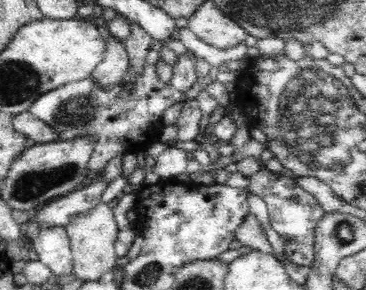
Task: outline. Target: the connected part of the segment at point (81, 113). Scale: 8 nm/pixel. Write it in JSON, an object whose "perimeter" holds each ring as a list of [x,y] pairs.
{"perimeter":[[[148,51],[146,65],[142,67],[135,78],[135,87],[130,95],[123,95],[122,84],[110,88],[100,88],[94,79],[68,83],[67,85],[47,91],[39,95],[38,99],[27,109],[34,117],[41,119],[58,132],[58,140],[66,141],[79,137],[92,136],[94,138],[94,151],[88,161],[86,182],[102,177],[108,161],[116,155],[124,155],[128,151],[141,151],[149,149],[150,143],[156,139],[165,127],[162,120],[164,111],[176,101],[180,100],[182,91],[176,90],[170,84],[164,84],[156,72],[156,63],[159,60],[158,51]]]}

